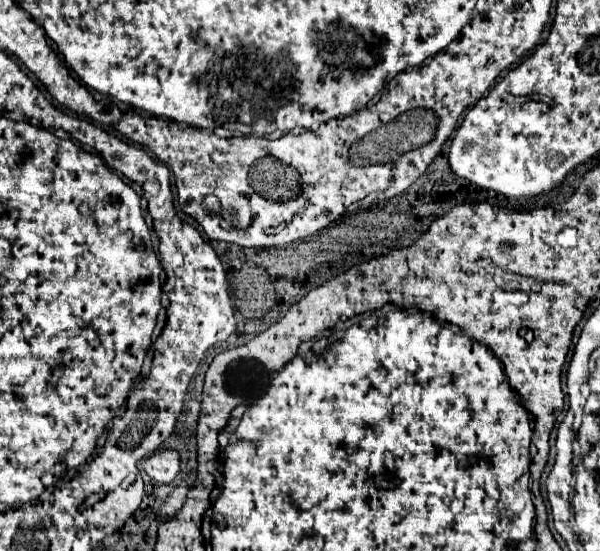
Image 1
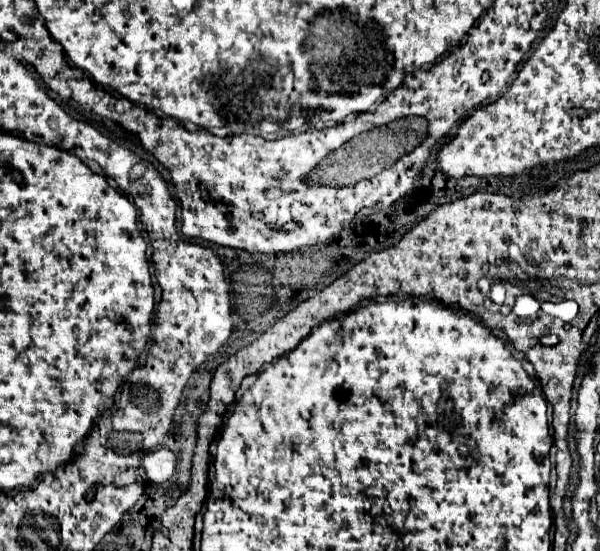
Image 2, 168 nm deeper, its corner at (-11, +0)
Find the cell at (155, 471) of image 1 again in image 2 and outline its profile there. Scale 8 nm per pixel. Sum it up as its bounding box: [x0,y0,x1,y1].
[144,449,176,483]

